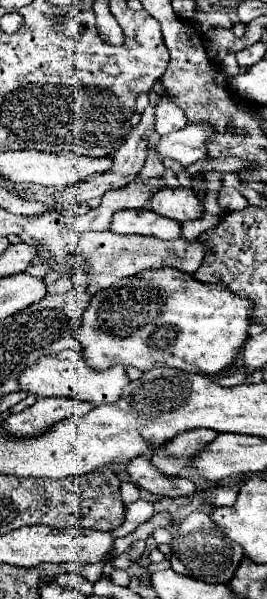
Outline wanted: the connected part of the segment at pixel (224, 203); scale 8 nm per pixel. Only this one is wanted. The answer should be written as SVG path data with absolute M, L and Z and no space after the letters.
M222 186L218 193L218 203L224 211L242 210L243 196L233 187Z

